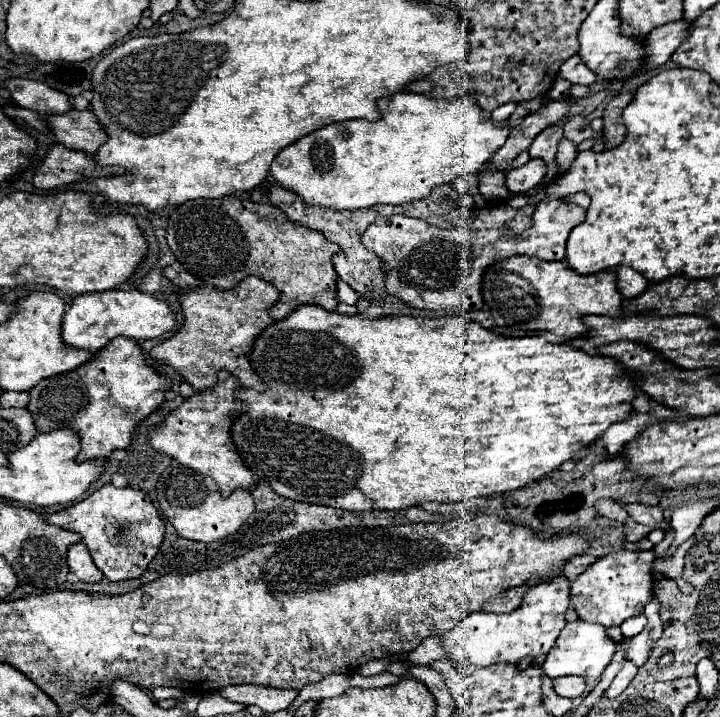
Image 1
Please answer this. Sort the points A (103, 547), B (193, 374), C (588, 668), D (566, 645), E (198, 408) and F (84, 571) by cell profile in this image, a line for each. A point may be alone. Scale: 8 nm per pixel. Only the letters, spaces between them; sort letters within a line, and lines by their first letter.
A
B
C D
E
F

